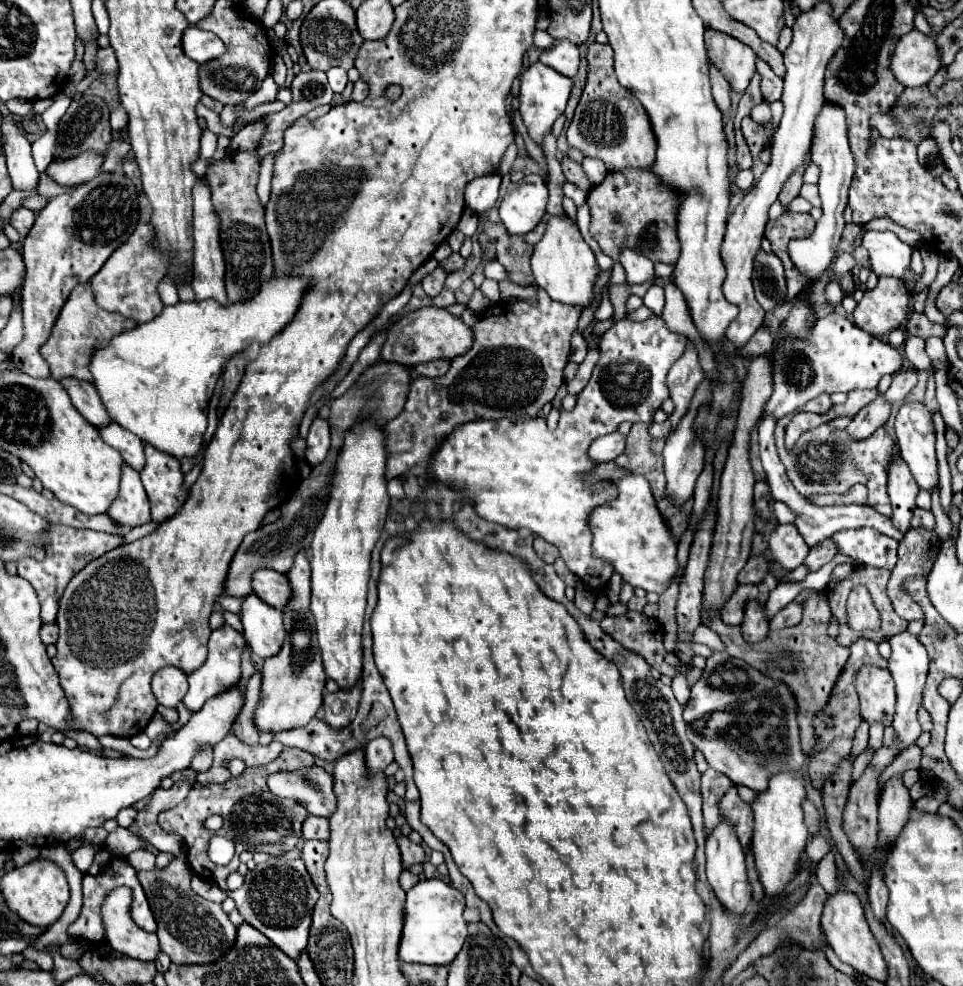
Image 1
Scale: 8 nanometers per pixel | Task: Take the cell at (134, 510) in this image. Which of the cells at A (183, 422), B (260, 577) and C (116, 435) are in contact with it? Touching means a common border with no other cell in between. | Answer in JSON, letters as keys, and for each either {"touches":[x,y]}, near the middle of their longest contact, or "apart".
{"A":"apart","B":"apart","C":{"touches":[131,467]}}

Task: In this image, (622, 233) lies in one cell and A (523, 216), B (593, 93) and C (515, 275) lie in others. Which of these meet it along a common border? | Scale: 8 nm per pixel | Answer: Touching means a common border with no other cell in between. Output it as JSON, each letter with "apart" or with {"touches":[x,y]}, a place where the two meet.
{"A":"apart","B":{"touches":[628,168]},"C":"apart"}

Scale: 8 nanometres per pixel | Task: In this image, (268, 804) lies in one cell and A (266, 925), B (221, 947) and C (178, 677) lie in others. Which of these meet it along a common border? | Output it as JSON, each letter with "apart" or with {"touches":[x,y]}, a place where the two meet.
{"A":{"touches":[278,856]},"B":{"touches":[189,865]},"C":"apart"}

